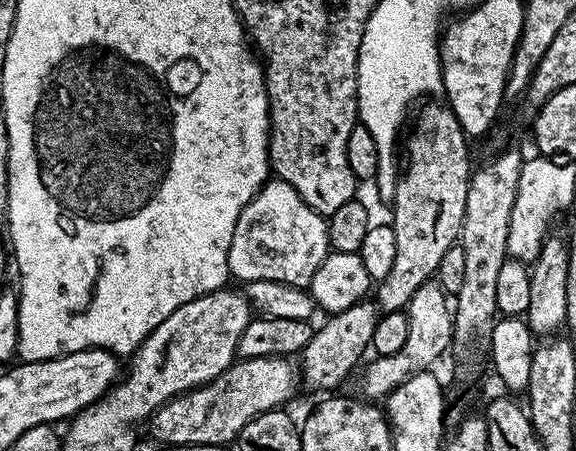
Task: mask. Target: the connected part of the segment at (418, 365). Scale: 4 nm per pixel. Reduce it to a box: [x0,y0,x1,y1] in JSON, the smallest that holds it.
[362,282,455,402]

